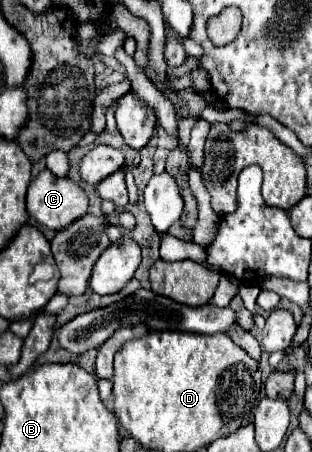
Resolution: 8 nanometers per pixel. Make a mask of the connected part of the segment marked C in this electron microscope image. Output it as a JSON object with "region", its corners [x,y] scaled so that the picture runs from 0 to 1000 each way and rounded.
{"region":[[[141,376],[128,381],[96,416],[90,416],[90,438],[83,438],[83,460],[90,460],[90,473],[109,478],[128,496],[141,496],[147,504],[186,513],[199,504],[212,504],[218,496],[244,491],[256,478],[276,473],[282,465],[282,434],[276,425],[244,407],[231,403],[224,394],[179,394],[160,376]]]}

